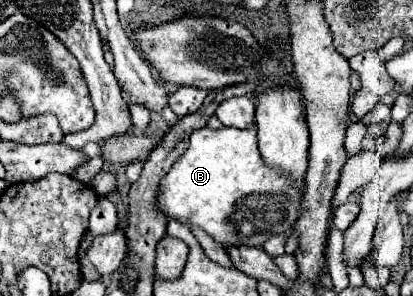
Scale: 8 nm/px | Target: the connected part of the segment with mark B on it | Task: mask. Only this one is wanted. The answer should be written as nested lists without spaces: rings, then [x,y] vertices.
[[[250,125],[246,129],[196,129],[190,135],[186,153],[162,179],[158,205],[170,219],[202,227],[222,247],[236,243],[260,247],[268,237],[294,227],[300,199],[300,189],[280,169],[272,169],[262,161],[256,125]]]

